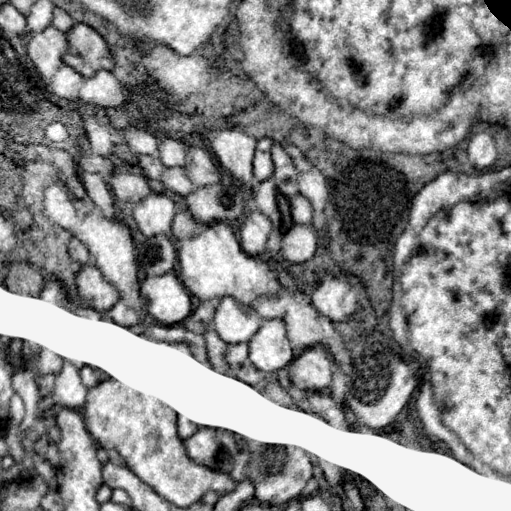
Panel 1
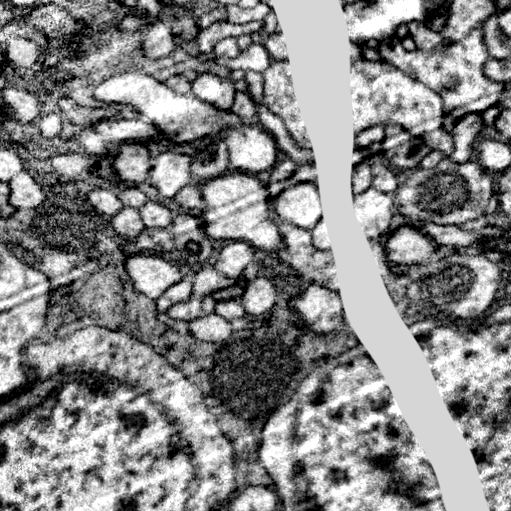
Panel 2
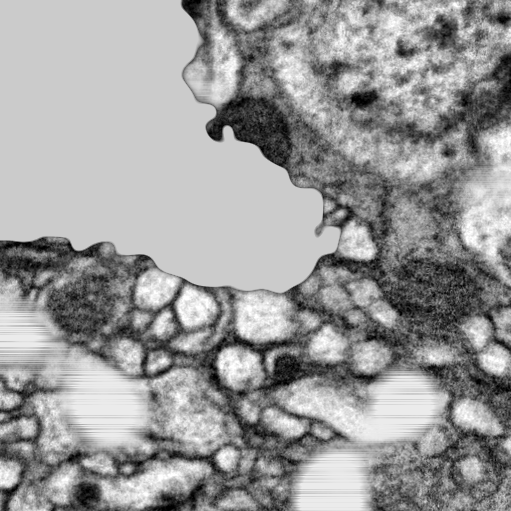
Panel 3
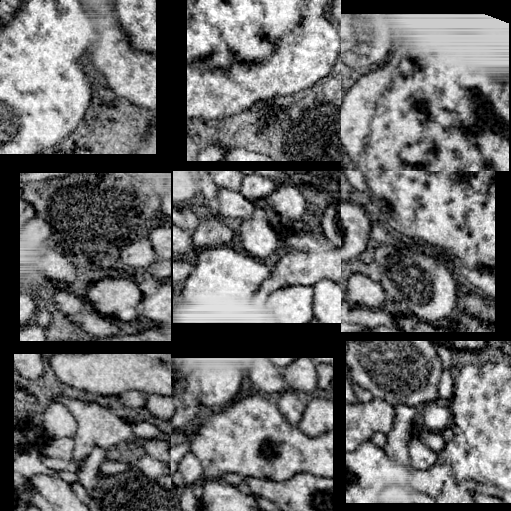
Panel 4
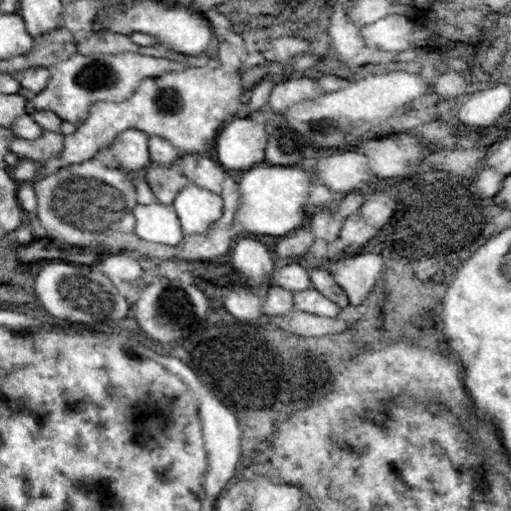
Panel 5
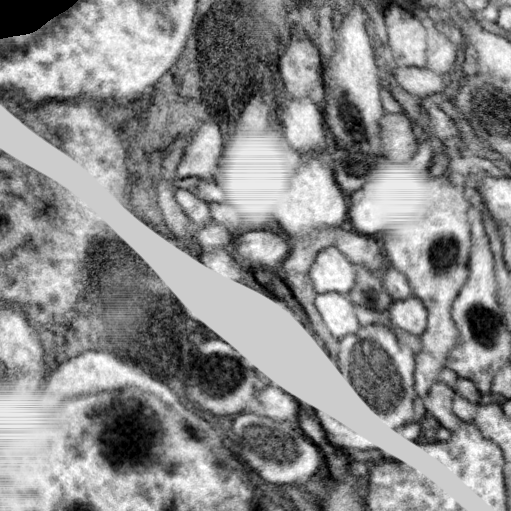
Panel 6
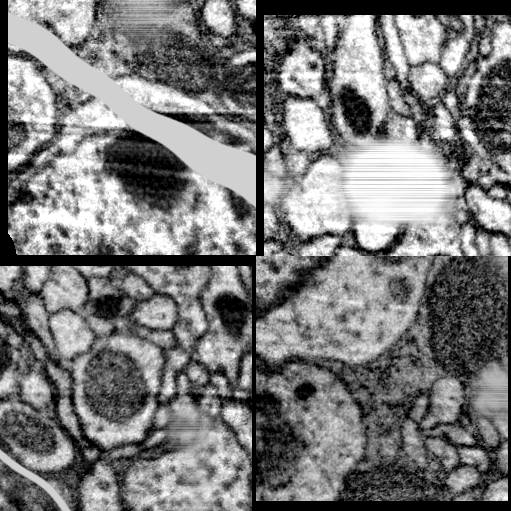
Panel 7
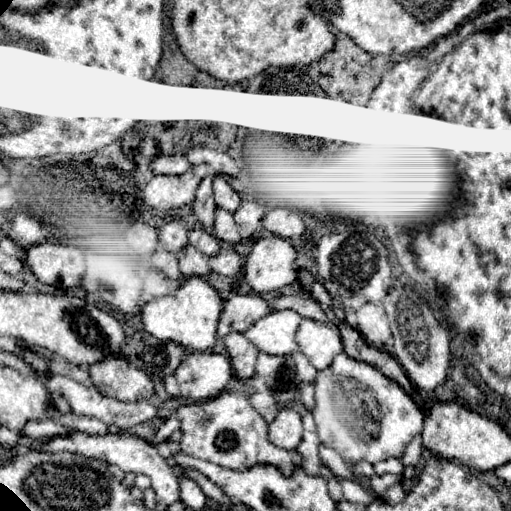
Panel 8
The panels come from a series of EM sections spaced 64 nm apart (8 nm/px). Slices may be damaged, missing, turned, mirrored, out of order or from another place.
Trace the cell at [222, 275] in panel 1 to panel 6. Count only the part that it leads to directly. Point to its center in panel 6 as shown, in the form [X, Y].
[307, 203]

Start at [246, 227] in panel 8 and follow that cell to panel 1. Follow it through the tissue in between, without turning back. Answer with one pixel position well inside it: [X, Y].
[302, 211]

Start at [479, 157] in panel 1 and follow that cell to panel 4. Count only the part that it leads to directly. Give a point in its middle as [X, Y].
[359, 34]

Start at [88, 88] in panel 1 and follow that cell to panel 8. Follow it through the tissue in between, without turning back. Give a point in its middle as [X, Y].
[3, 198]

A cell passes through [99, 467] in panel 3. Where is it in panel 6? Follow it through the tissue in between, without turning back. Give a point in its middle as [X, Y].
[507, 293]

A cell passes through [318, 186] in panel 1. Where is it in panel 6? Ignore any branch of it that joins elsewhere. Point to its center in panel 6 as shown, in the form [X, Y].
[174, 217]

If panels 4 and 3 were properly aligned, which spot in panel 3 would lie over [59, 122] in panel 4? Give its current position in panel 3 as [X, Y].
[468, 225]

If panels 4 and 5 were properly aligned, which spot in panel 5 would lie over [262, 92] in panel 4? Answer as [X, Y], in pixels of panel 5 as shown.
[323, 394]

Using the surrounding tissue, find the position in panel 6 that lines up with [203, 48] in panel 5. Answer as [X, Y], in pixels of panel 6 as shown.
[488, 192]

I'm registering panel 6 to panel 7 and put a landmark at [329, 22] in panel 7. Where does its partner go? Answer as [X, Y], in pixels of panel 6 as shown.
[325, 15]

